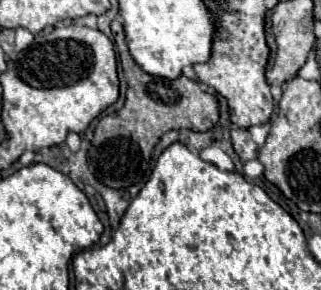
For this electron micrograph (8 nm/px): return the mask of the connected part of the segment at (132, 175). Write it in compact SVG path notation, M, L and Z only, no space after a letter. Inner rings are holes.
M120 18L112 20L112 34L114 34L114 42L118 46L124 76L128 80L126 104L116 114L104 116L98 122L98 126L94 130L92 146L90 146L90 158L96 168L96 178L100 182L104 182L106 186L112 186L112 188L128 188L128 186L140 182L148 174L152 150L164 132L182 130L182 128L206 132L218 122L220 114L218 114L216 96L202 92L198 82L186 78L186 76L180 76L176 80L164 80L164 78L146 74L132 60L132 56L128 52L124 26L122 26Z

